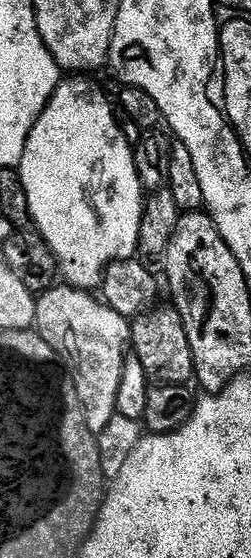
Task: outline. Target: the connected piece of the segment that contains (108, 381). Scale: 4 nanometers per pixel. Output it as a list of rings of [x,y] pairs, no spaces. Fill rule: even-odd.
[[[55,285],[48,292],[41,294],[36,302],[36,332],[46,343],[74,369],[70,374],[71,382],[79,392],[79,401],[83,404],[88,427],[94,434],[99,435],[106,429],[109,421],[117,412],[118,391],[123,367],[128,356],[128,348],[132,341],[133,328],[129,318],[120,315],[102,302],[89,290],[77,289],[74,286]],[[104,385],[104,395],[93,395],[88,392],[94,388],[100,389]]]

